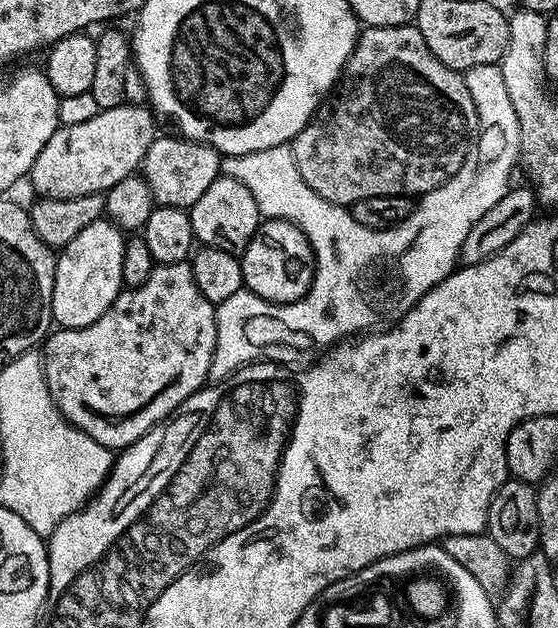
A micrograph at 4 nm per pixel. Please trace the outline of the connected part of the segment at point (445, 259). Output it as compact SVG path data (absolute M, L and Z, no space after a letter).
M482 64L478 68L470 68L469 70L463 71L463 76L466 80L466 88L470 88L470 96L474 96L474 104L476 105L476 111L480 114L480 124L482 127L476 139L474 153L466 159L462 164L462 168L458 168L458 172L454 172L454 176L450 180L446 180L446 184L442 184L438 188L431 190L428 194L423 195L423 197L419 199L418 208L413 209L412 215L406 220L399 222L396 226L386 226L383 230L375 230L366 224L360 224L352 215L351 209L333 209L333 204L330 200L318 196L314 192L314 188L310 188L310 184L306 184L306 180L302 180L302 176L298 172L298 164L294 164L291 145L271 146L265 150L259 150L258 152L237 154L223 159L223 177L236 178L242 184L246 184L246 188L250 188L250 192L254 196L254 200L258 204L258 208L261 212L268 212L268 210L308 210L304 214L305 223L303 222L302 229L305 234L309 236L315 236L315 234L317 234L317 236L324 241L324 255L322 255L321 258L319 255L319 257L315 259L311 288L308 289L308 293L305 294L303 298L299 298L296 302L271 302L265 298L260 298L254 291L245 288L238 292L234 292L234 296L230 296L230 300L222 300L216 306L216 347L212 353L212 363L208 369L209 378L213 378L216 381L231 379L241 366L247 366L248 363L252 362L252 356L258 354L258 352L264 352L264 354L268 354L268 356L270 356L270 354L276 356L276 350L266 350L266 346L272 344L272 342L284 342L284 344L292 344L292 346L307 346L307 344L312 344L312 341L333 342L334 340L347 340L351 334L360 334L356 336L364 336L372 331L383 331L385 328L394 326L396 323L402 321L406 314L410 312L411 309L415 308L418 302L422 300L432 288L439 284L440 281L446 281L447 278L451 276L452 272L457 269L458 263L461 261L460 250L464 247L466 236L470 236L470 230L478 224L478 220L482 220L482 216L486 216L486 212L490 212L490 208L494 208L494 204L498 204L498 200L502 200L502 196L506 196L506 192L514 182L514 179L512 179L512 169L518 166L520 162L520 121L518 120L518 112L514 108L514 100L510 100L510 92L506 90L503 69L501 69L499 65L491 66L490 64Z

